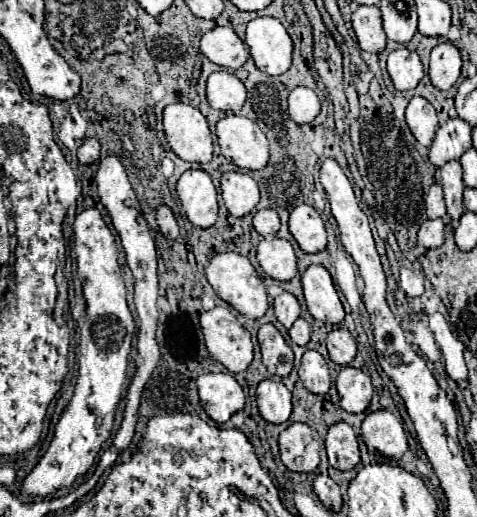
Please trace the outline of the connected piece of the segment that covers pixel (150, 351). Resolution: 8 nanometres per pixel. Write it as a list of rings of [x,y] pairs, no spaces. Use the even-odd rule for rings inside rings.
[[[106,156],[100,160],[98,172],[96,172],[96,186],[98,186],[98,196],[102,200],[102,204],[106,206],[110,218],[112,218],[112,226],[116,228],[116,232],[120,234],[122,240],[122,248],[126,252],[126,264],[134,274],[134,304],[138,310],[138,356],[140,356],[140,366],[136,368],[136,374],[132,378],[132,384],[128,388],[126,394],[126,408],[124,408],[124,418],[122,424],[112,440],[114,448],[120,452],[124,450],[134,436],[134,428],[136,428],[136,418],[138,418],[138,406],[140,406],[140,396],[144,390],[144,384],[148,382],[152,370],[156,368],[158,360],[160,360],[160,352],[158,352],[158,344],[156,344],[156,322],[158,322],[158,306],[156,300],[159,297],[159,281],[158,281],[158,260],[156,260],[156,246],[154,246],[154,238],[150,232],[150,226],[146,222],[146,218],[140,212],[140,204],[138,198],[130,186],[128,174],[124,170],[124,166],[120,164],[120,160],[116,156]]]

